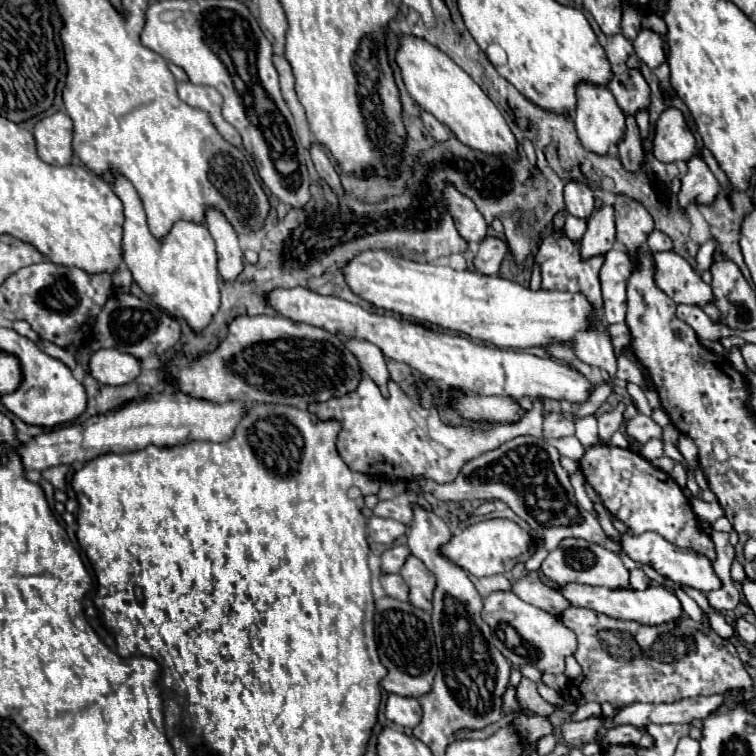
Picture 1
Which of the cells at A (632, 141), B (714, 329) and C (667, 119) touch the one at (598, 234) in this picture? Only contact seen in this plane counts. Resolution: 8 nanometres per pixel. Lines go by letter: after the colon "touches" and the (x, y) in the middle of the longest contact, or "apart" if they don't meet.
A: apart
B: apart
C: apart

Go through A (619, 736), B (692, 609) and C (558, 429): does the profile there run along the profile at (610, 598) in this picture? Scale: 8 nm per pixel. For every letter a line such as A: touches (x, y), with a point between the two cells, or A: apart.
A: apart
B: touches (680, 602)
C: apart

